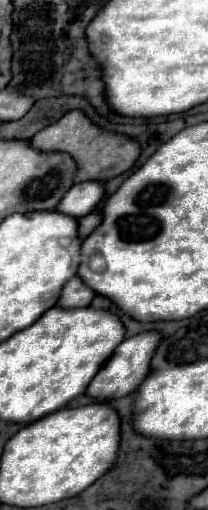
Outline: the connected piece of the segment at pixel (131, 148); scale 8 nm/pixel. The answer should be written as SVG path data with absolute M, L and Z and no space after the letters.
M72 110L72 112L64 114L58 122L40 130L30 140L30 144L36 150L68 152L78 162L78 174L76 174L74 182L86 182L86 180L106 182L106 180L130 170L136 164L136 160L140 158L140 144L136 140L132 140L124 134L114 134L114 132L102 130L82 110Z

